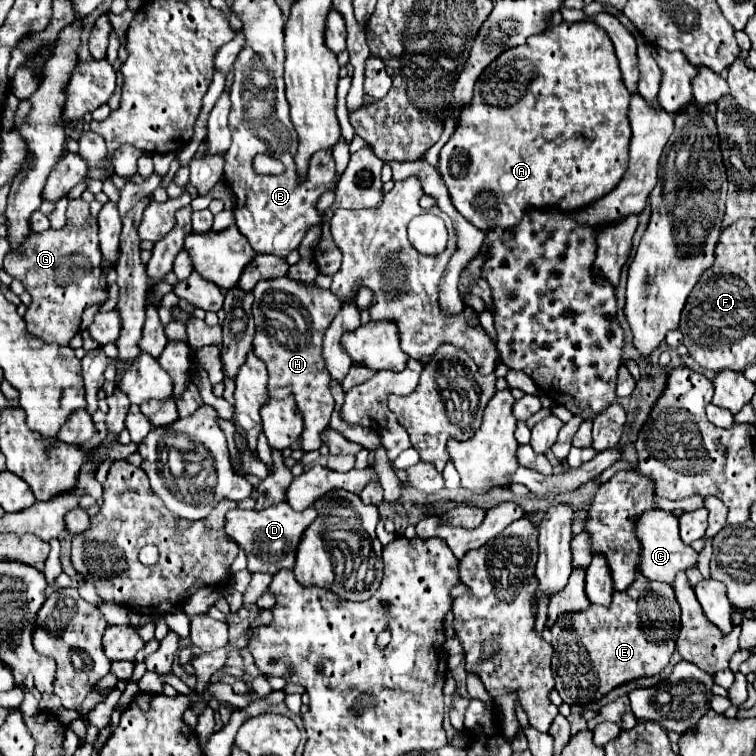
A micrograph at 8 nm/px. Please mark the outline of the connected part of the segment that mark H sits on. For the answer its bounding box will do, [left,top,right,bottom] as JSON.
[252,275,342,449]

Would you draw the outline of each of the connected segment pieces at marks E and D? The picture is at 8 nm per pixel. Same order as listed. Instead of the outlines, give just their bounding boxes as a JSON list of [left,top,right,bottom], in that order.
[[550,571,680,705],[226,503,316,573]]

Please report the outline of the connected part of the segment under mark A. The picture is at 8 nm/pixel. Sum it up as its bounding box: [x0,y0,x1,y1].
[438,21,630,231]

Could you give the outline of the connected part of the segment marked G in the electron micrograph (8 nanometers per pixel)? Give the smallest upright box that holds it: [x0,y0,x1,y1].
[4,199,108,345]

